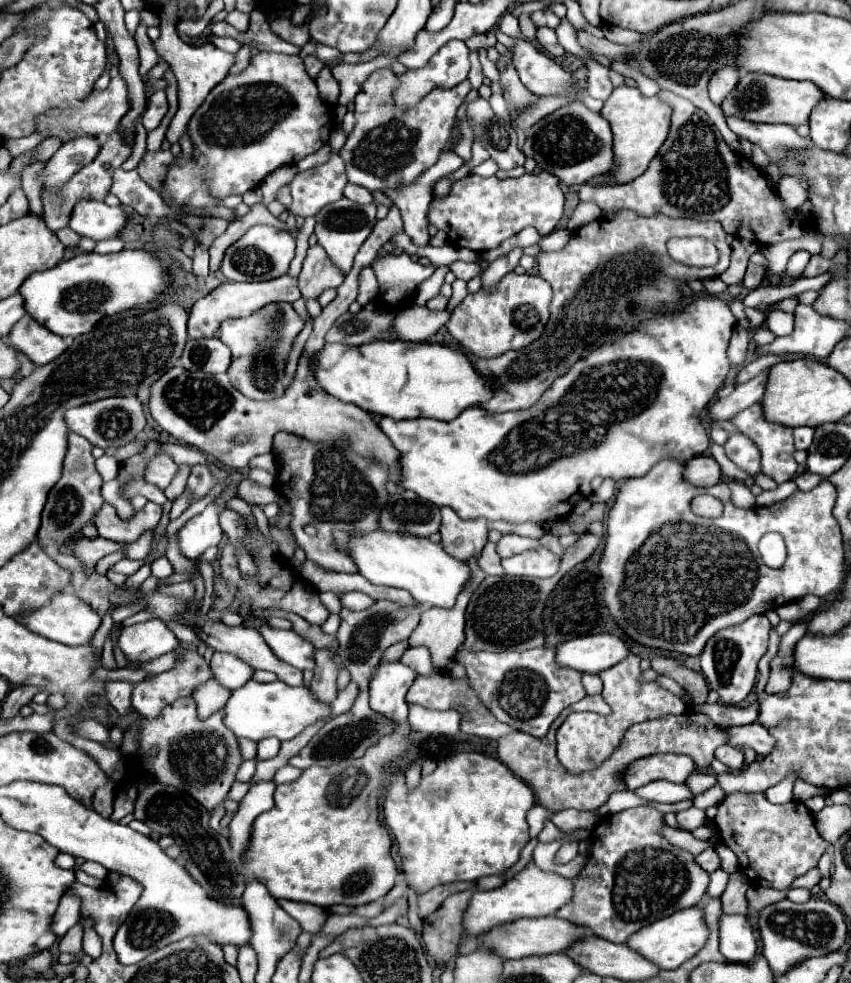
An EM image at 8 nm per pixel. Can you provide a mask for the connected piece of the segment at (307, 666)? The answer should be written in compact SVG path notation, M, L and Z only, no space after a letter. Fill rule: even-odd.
M267 624L259 628L271 650L283 658L287 664L299 668L299 670L313 670L315 660L313 660L313 644L309 644L305 638L295 634L293 630L273 630Z

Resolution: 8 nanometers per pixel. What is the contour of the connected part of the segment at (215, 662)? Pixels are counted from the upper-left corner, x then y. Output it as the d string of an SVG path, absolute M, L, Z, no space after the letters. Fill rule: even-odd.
M215 652L211 658L211 670L213 678L217 678L217 682L221 682L221 686L229 690L241 688L251 680L253 674L253 668L249 664L229 652Z

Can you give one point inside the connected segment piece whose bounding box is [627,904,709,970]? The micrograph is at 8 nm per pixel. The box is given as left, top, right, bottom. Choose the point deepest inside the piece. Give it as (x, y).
(669, 942)

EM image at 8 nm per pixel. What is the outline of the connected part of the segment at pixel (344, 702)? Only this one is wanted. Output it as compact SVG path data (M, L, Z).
M349 682L349 684L347 684L347 688L345 688L345 690L341 690L341 692L339 692L339 696L331 702L333 716L339 716L339 714L347 712L347 710L353 706L353 702L355 702L357 692L359 692L357 684L355 684L355 682Z

